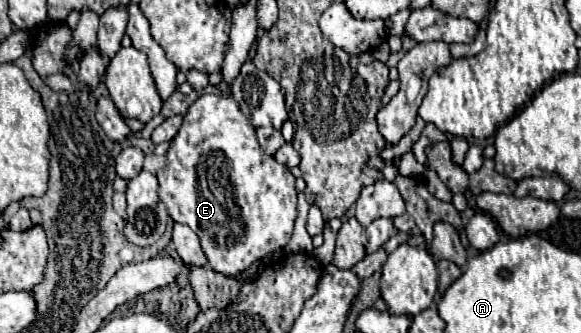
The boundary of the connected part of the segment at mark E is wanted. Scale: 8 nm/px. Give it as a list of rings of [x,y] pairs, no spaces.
[[[203,95],[191,105],[179,135],[173,139],[171,149],[165,155],[165,165],[157,171],[157,179],[159,199],[167,205],[173,221],[189,225],[199,235],[209,265],[223,275],[237,275],[245,271],[251,263],[283,249],[291,239],[297,217],[295,177],[289,167],[283,167],[273,157],[263,155],[255,139],[255,129],[247,123],[247,119],[243,119],[243,113],[235,107],[235,101],[229,95]]]

